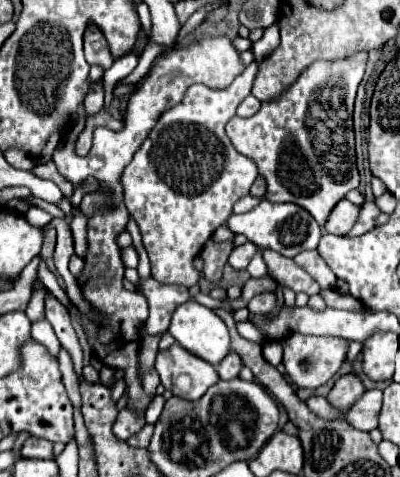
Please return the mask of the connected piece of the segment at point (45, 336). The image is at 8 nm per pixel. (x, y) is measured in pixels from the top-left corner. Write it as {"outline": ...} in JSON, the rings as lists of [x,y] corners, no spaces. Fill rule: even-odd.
{"outline":[[[41,318],[41,320],[37,320],[37,322],[31,324],[31,336],[33,336],[33,340],[37,340],[39,344],[45,344],[45,348],[49,348],[49,352],[53,352],[55,356],[59,354],[61,344],[59,344],[59,340],[57,340],[57,336],[55,336],[51,324],[49,324],[45,318]]]}

